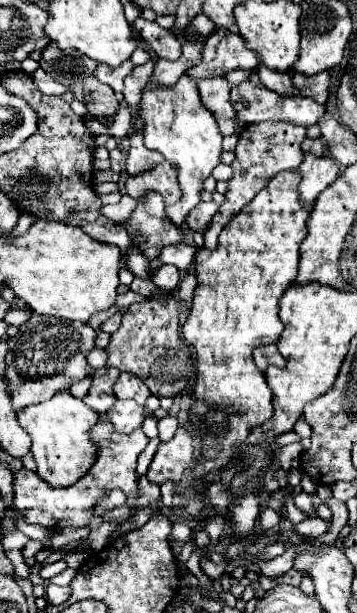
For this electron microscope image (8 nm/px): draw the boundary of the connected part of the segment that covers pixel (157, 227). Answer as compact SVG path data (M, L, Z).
M150 194L146 202L140 202L134 214L126 224L128 234L134 238L138 234L138 242L142 242L146 258L154 260L160 256L164 246L182 242L182 230L170 222L164 210L164 202L160 194Z

